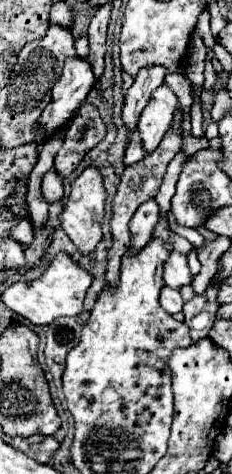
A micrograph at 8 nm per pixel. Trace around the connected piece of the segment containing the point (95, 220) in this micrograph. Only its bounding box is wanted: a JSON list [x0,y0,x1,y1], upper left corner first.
[61,167,107,255]

